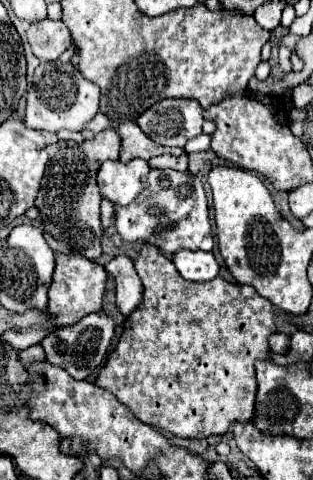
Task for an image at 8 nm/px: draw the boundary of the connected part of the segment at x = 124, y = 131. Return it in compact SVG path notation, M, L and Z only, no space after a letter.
M136 121L120 123L118 133L120 133L120 139L122 139L120 161L124 161L124 163L134 159L134 157L140 157L140 159L148 161L150 157L166 153L166 147L154 143L148 135L144 135L144 131L138 127Z

